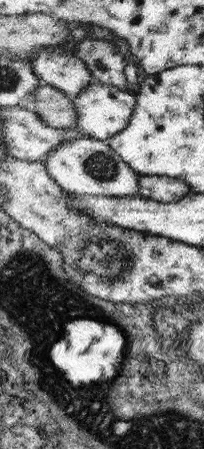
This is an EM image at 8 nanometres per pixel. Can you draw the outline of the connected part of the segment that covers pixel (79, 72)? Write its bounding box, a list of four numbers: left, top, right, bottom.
[33,47,95,97]

